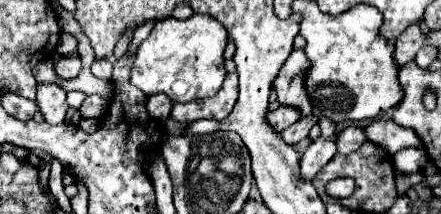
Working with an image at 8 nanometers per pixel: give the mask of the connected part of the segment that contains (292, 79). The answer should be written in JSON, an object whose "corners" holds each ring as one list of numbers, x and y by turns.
{"corners":[[298,35,294,41,294,49,286,63,282,65,280,73,276,75,272,83,272,91,276,93,276,99,280,105,294,107,302,115,312,115,312,105,308,101,308,93,304,93,304,69,308,69,308,59,304,57,304,45,306,41]]}

